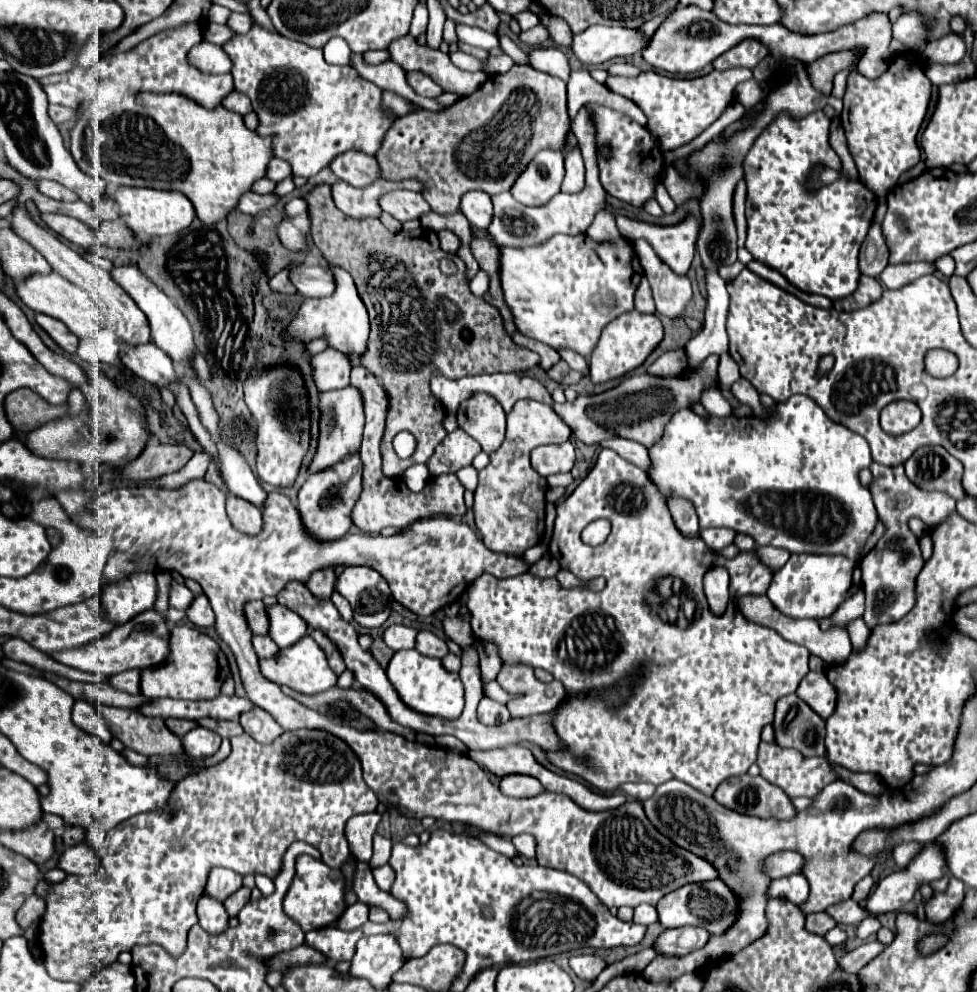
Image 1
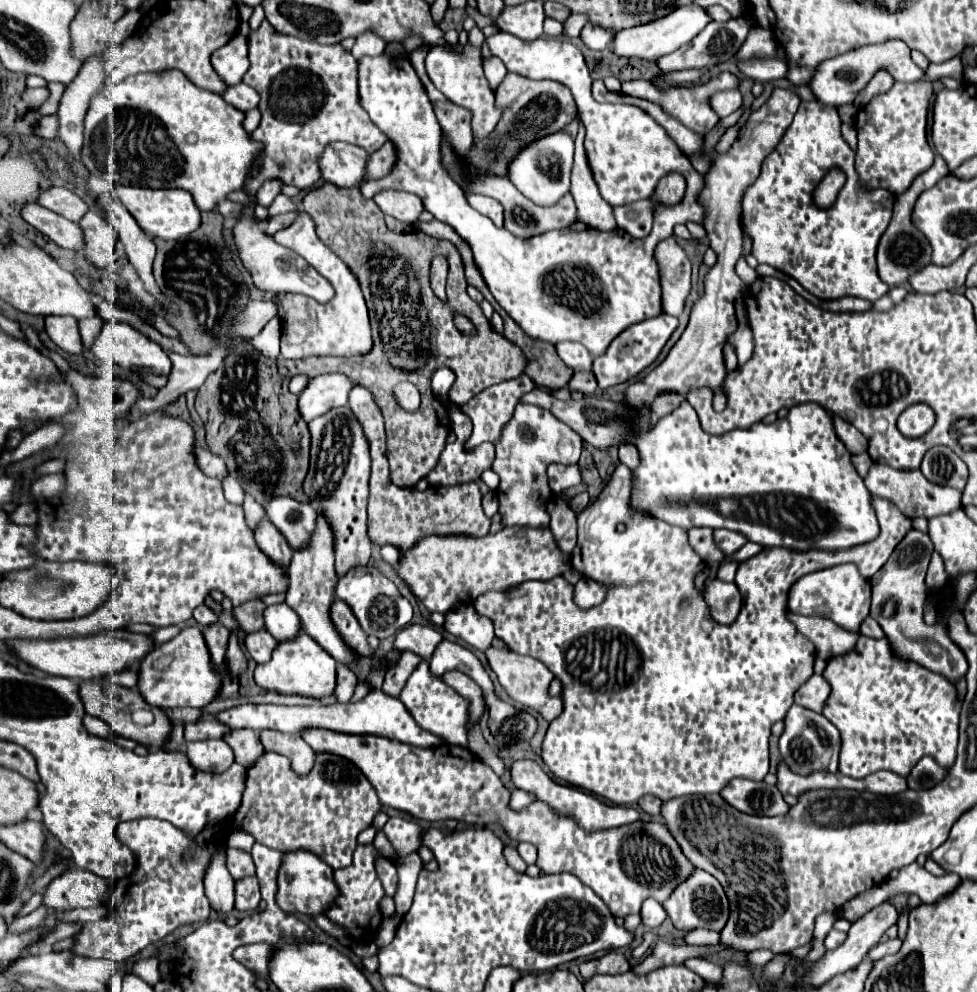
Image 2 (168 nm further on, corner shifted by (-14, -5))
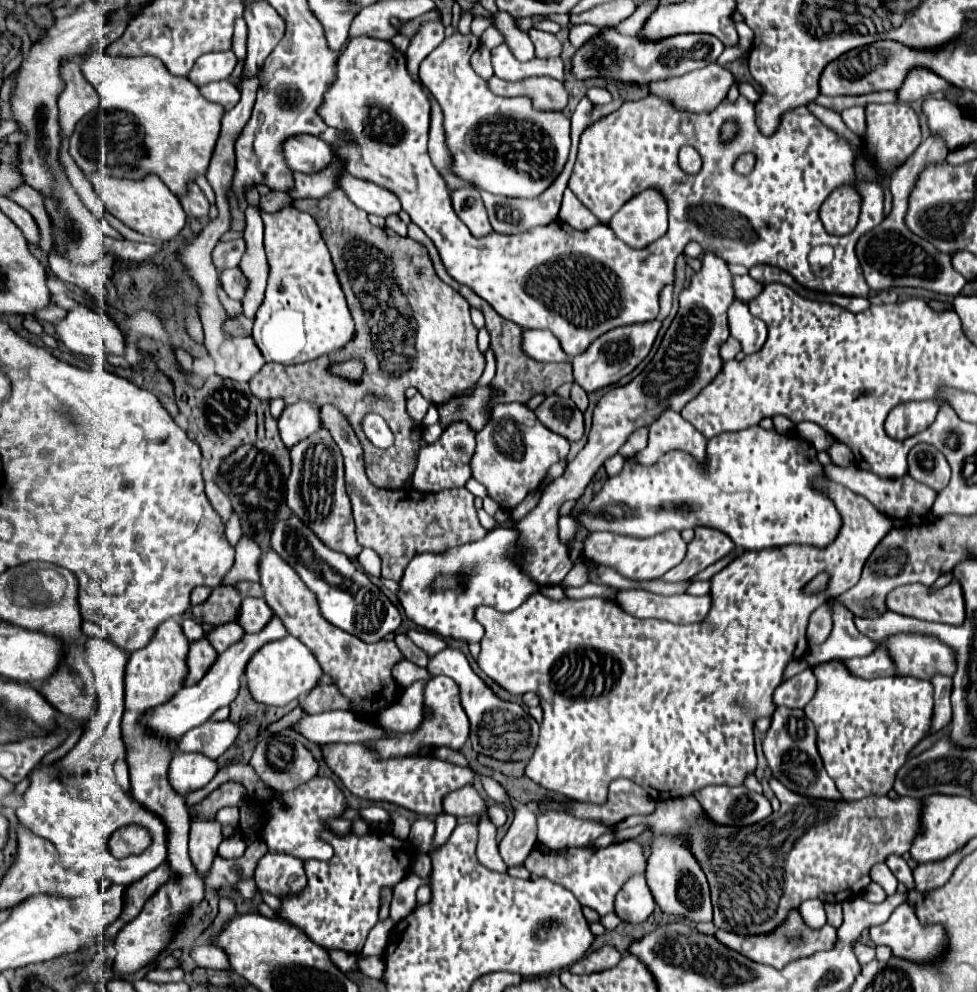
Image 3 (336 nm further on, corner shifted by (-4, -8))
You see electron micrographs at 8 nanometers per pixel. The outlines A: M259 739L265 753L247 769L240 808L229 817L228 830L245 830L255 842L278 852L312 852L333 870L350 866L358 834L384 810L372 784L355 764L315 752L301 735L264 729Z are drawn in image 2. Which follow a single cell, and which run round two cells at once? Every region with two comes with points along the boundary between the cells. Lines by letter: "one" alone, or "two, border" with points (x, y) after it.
A: two, border (265, 752), (283, 755), (289, 766), (299, 775), (309, 772), (317, 753)

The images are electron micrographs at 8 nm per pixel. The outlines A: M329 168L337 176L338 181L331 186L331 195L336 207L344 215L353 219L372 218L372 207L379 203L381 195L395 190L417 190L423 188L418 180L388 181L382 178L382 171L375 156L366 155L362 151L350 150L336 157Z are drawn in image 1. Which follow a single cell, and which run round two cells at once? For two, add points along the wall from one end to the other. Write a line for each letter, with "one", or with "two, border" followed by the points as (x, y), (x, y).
A: two, border (383, 178), (379, 178), (361, 187), (354, 186), (341, 179), (338, 180)

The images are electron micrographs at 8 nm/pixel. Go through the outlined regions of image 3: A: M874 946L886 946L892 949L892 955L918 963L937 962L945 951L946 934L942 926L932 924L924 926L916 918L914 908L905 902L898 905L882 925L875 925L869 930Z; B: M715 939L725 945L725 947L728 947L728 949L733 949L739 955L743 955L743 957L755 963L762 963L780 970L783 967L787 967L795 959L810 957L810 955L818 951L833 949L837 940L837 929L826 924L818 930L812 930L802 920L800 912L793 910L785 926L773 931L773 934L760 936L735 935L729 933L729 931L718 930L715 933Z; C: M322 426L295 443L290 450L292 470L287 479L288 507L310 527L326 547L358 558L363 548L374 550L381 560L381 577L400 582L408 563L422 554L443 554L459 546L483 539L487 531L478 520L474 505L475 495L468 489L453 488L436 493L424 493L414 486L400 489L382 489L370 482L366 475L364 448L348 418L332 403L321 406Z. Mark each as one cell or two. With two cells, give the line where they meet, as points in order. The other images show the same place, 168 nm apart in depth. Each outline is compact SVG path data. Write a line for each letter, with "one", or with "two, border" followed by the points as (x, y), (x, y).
A: one
B: one
C: two, border (322, 426), (328, 429), (341, 452), (354, 534), (363, 547)

